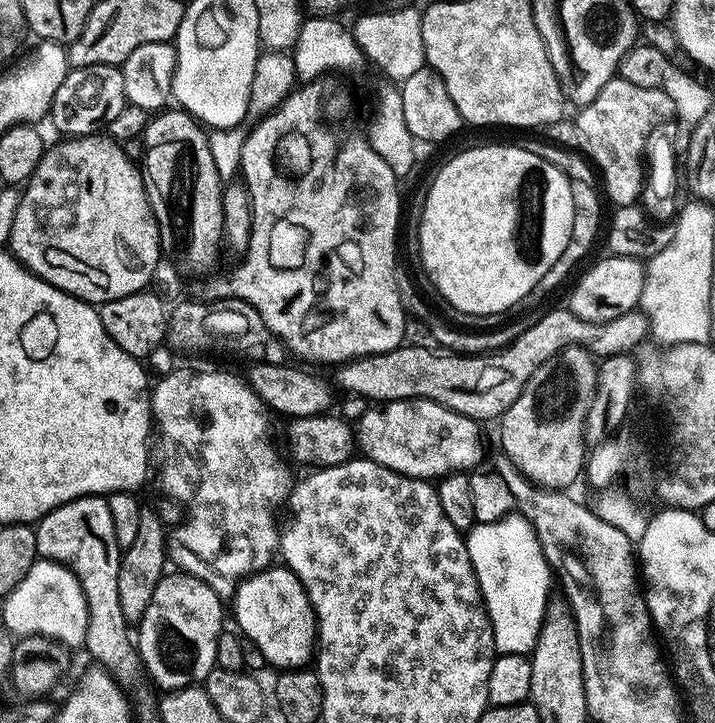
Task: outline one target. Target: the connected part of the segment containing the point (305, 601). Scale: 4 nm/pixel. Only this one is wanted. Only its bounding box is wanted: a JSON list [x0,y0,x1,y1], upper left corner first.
[234,566,317,670]

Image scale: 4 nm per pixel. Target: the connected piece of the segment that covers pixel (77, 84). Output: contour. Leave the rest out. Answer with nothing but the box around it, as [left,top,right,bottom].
[50,64,128,138]

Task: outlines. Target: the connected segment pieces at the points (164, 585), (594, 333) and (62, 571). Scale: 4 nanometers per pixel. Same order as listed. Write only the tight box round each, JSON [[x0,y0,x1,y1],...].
[[138,570,225,690],[335,306,649,422],[3,559,88,645]]

